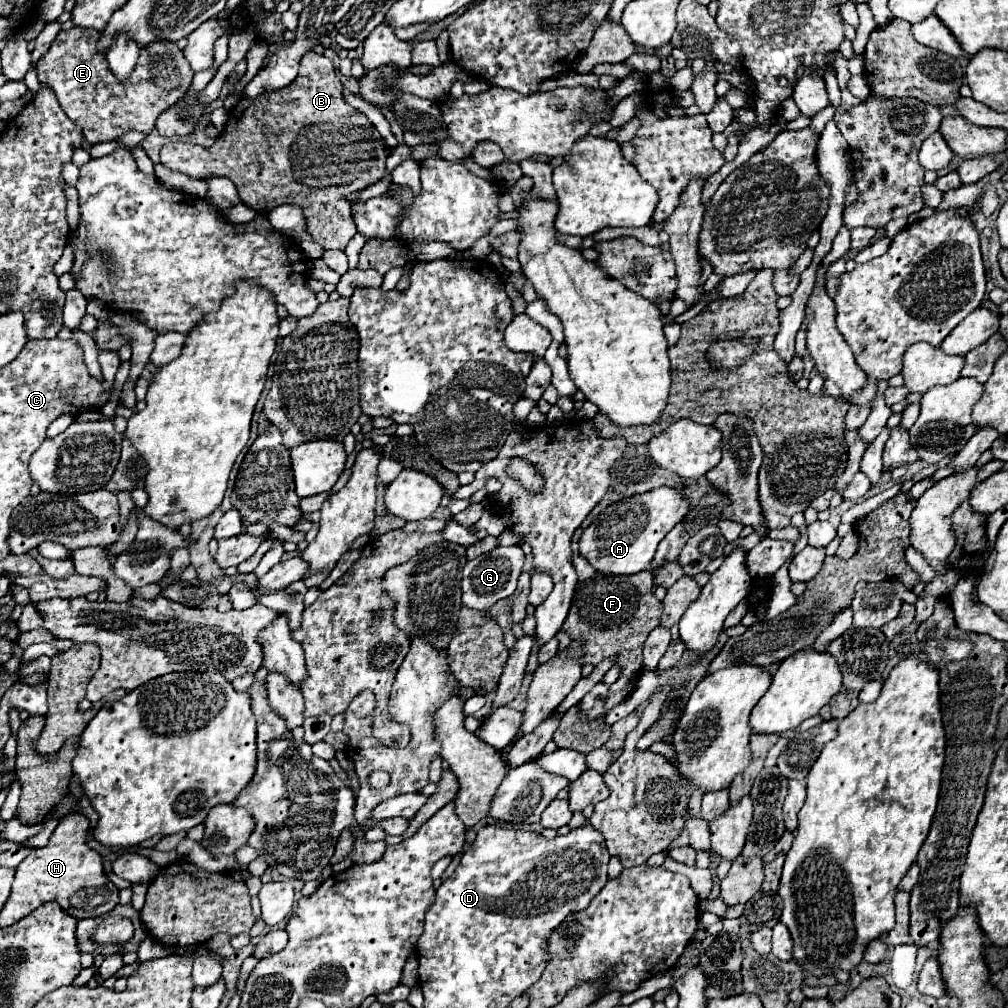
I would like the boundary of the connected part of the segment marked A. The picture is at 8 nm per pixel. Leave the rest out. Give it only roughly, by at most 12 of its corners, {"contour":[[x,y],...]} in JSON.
{"contour":[[655,488],[607,506],[581,534],[601,574],[637,574],[689,502]]}

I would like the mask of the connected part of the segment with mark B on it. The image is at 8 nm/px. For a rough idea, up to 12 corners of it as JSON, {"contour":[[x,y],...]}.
{"contour":[[329,58],[239,98],[211,148],[161,164],[227,176],[267,214],[297,204],[325,250],[353,238],[349,200],[387,144],[343,98]]}

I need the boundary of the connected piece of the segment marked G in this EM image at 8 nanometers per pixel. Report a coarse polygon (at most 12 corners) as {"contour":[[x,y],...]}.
{"contour":[[497,546],[469,560],[463,604],[485,610],[517,588],[525,556]]}

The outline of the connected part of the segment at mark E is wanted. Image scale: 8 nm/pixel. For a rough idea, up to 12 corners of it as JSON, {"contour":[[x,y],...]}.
{"contour":[[97,30],[59,32],[35,64],[89,144],[149,134],[193,80],[173,42],[125,86]]}

